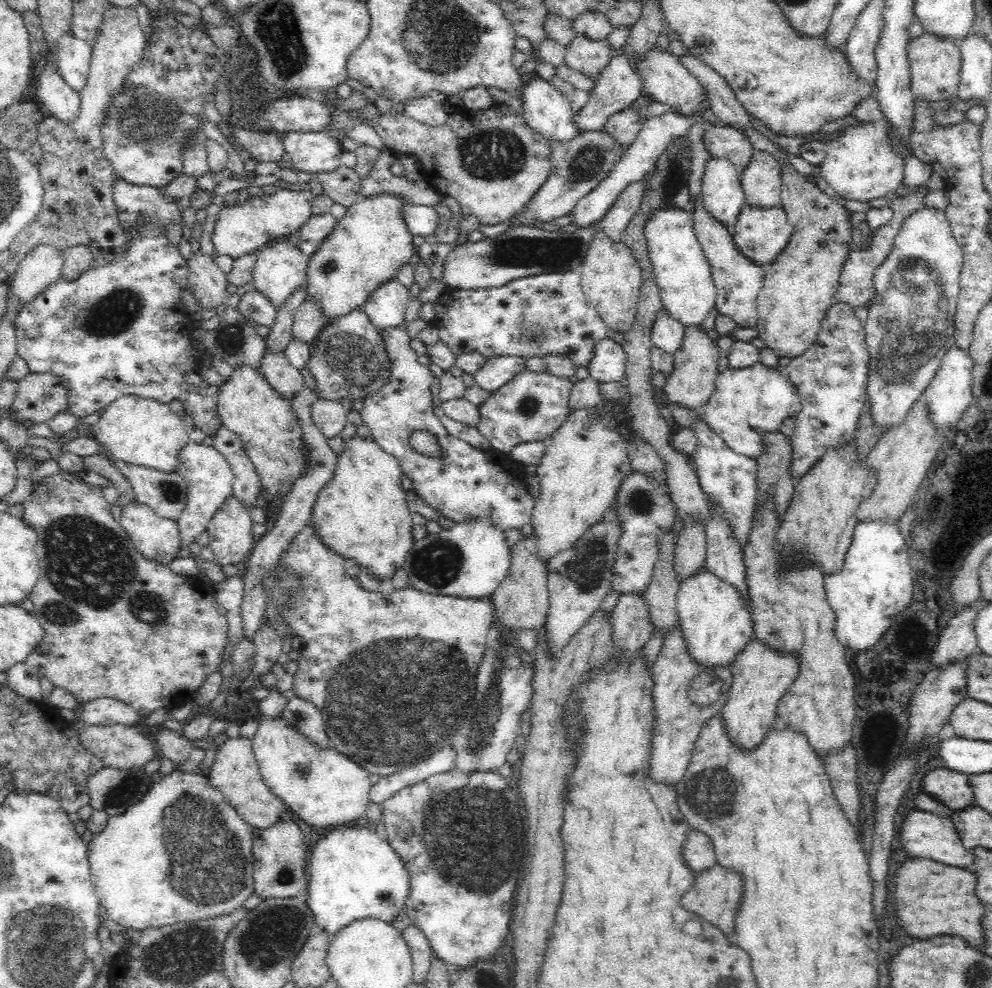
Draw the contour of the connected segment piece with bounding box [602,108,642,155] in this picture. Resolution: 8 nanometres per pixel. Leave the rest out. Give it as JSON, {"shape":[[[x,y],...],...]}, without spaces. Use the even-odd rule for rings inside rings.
{"shape":[[[628,108],[608,117],[605,124],[602,125],[602,132],[607,132],[620,147],[624,147],[622,155],[626,152],[626,148],[630,148],[630,145],[636,140],[640,128],[642,128],[642,121],[640,121],[639,111]]]}

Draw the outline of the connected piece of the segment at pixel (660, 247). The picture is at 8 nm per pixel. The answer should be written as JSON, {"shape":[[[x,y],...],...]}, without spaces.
{"shape":[[[662,207],[649,216],[644,234],[661,308],[685,327],[700,326],[715,306],[716,289],[710,265],[694,230],[692,214],[682,207]]]}

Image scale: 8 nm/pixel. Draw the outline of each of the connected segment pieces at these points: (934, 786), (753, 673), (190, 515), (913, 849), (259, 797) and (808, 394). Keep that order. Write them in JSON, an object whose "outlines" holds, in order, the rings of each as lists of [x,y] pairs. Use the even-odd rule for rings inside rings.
{"outlines":[[[[937,768],[926,774],[924,790],[932,799],[944,803],[951,810],[963,810],[973,805],[969,775],[952,769]]],[[[760,639],[749,641],[729,667],[733,683],[728,689],[728,700],[718,716],[722,717],[730,741],[740,749],[753,749],[764,742],[777,716],[777,706],[795,681],[799,671],[798,655],[780,653]]],[[[189,441],[178,456],[175,473],[184,479],[187,487],[187,499],[184,510],[175,520],[180,533],[180,548],[187,548],[202,531],[207,530],[208,523],[216,514],[217,508],[233,495],[233,473],[227,460],[213,446]]],[[[916,810],[912,812],[906,822],[904,822],[904,830],[902,830],[902,844],[904,848],[916,856],[916,858],[928,858],[928,860],[936,860],[940,864],[946,866],[970,866],[973,860],[973,852],[968,851],[962,842],[960,836],[954,828],[954,824],[950,817],[939,816],[927,811]]],[[[225,736],[218,746],[217,756],[211,771],[206,775],[209,783],[219,790],[224,800],[252,829],[267,830],[275,826],[286,812],[285,804],[263,782],[253,751],[253,742],[246,737]]],[[[834,301],[834,308],[830,308],[830,312],[827,312],[823,318],[816,342],[804,354],[790,360],[789,366],[784,370],[789,381],[796,386],[798,397],[802,401],[800,410],[793,417],[794,430],[789,438],[792,456],[790,466],[788,466],[788,475],[790,475],[790,479],[794,480],[794,483],[809,474],[815,466],[814,464],[820,462],[820,458],[826,451],[852,442],[861,415],[861,408],[867,402],[867,371],[870,361],[871,356],[866,347],[865,331],[860,326],[860,322],[856,320],[854,310],[847,303]]]]}

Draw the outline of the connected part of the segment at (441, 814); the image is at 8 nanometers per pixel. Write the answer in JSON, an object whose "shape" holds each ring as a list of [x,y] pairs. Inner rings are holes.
{"shape":[[[450,770],[445,773],[433,774],[425,778],[422,782],[416,783],[414,786],[404,787],[402,790],[388,798],[382,806],[382,816],[384,820],[384,827],[388,833],[388,843],[392,846],[392,851],[400,856],[403,860],[403,865],[408,872],[408,879],[411,880],[410,890],[408,890],[408,897],[405,900],[404,912],[409,916],[411,924],[418,930],[421,930],[430,944],[430,949],[434,953],[434,957],[442,964],[450,968],[450,971],[460,970],[464,967],[470,967],[480,962],[480,960],[492,959],[494,955],[502,952],[504,940],[508,936],[509,926],[513,915],[513,903],[515,893],[517,891],[518,876],[520,876],[520,864],[524,857],[524,834],[526,834],[525,820],[520,818],[520,804],[518,804],[519,794],[515,784],[508,784],[505,778],[494,771],[472,771],[466,773],[464,771]],[[400,820],[410,820],[414,824],[416,836],[410,840],[400,840],[394,834],[394,826]]]}

